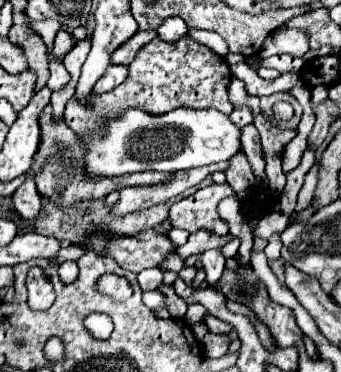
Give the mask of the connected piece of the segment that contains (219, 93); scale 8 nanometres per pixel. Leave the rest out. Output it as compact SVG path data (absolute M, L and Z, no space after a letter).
M184 36L178 42L164 42L160 38L154 38L138 52L128 70L128 78L114 90L100 96L90 94L84 100L68 100L64 120L76 134L82 134L82 130L94 130L94 126L98 126L98 114L116 114L130 106L142 108L150 114L164 114L182 106L222 106L222 112L230 114L234 108L228 100L228 84L232 80L232 74L226 58L198 44L190 36Z

